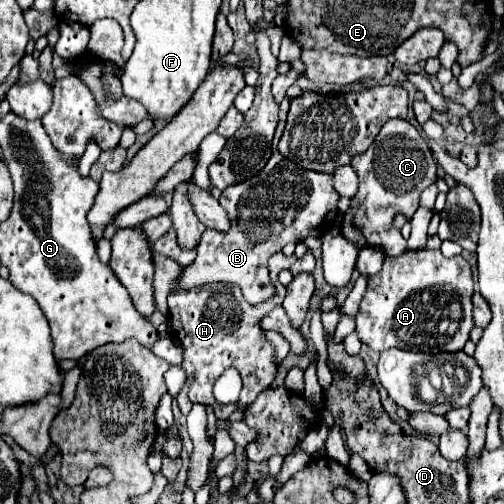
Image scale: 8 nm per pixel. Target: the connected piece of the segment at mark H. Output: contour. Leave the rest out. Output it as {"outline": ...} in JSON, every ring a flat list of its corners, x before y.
{"outline":[[282,252,274,254,268,260,270,278,276,286,276,296,270,302,250,306,240,288,234,288,232,284,210,284,210,290,188,290,188,292,176,292,168,296,168,312,170,312,170,330,174,338,180,342,184,348,184,360,182,368,188,376,188,380,194,380,194,384,188,390,190,402,202,402,214,408,216,418,226,420,236,406,234,404,218,404,212,396,212,384,216,378,230,366,234,366,240,376,242,376,242,392,240,392,240,402,242,404,252,404,256,396,270,388,276,376,276,364,272,362,270,354,270,342,266,340,260,320,266,316,274,306,282,304,286,288,278,282,278,272,290,268,296,262,296,256,284,256]]}

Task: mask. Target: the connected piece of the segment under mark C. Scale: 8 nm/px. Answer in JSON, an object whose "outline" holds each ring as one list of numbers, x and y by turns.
{"outline":[[390,120,376,136,372,150,350,160,358,172,358,192,342,218,340,234,356,248,380,248,384,256,398,256,406,250,406,240,392,224,396,214,414,214,424,188,436,182,436,160,428,142,408,120]]}

